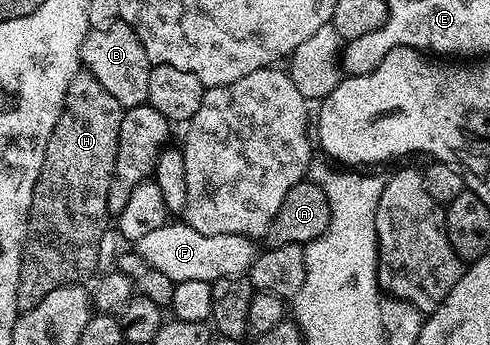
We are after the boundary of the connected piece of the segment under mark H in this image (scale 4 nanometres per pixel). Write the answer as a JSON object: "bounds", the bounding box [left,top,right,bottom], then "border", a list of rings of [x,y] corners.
{"bounds":[17,68,124,311],"border":[[[80,68],[73,80],[69,80],[63,111],[49,136],[45,160],[33,188],[31,211],[27,217],[27,240],[23,244],[23,263],[17,284],[17,304],[20,311],[32,310],[37,304],[41,304],[41,300],[45,300],[45,296],[49,296],[49,292],[62,286],[86,283],[96,273],[98,249],[109,228],[107,197],[111,178],[115,175],[117,136],[121,132],[124,109],[114,96],[105,92],[97,76],[93,76],[85,68]]]}

